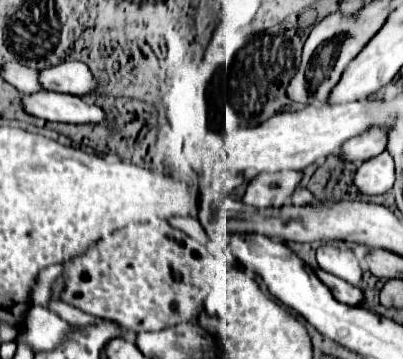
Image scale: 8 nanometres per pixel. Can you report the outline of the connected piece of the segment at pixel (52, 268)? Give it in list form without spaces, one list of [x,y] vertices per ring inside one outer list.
[[[49,265],[47,269],[41,269],[41,273],[35,279],[35,285],[31,289],[31,301],[33,305],[45,305],[49,301],[51,283],[61,275],[61,265]]]

